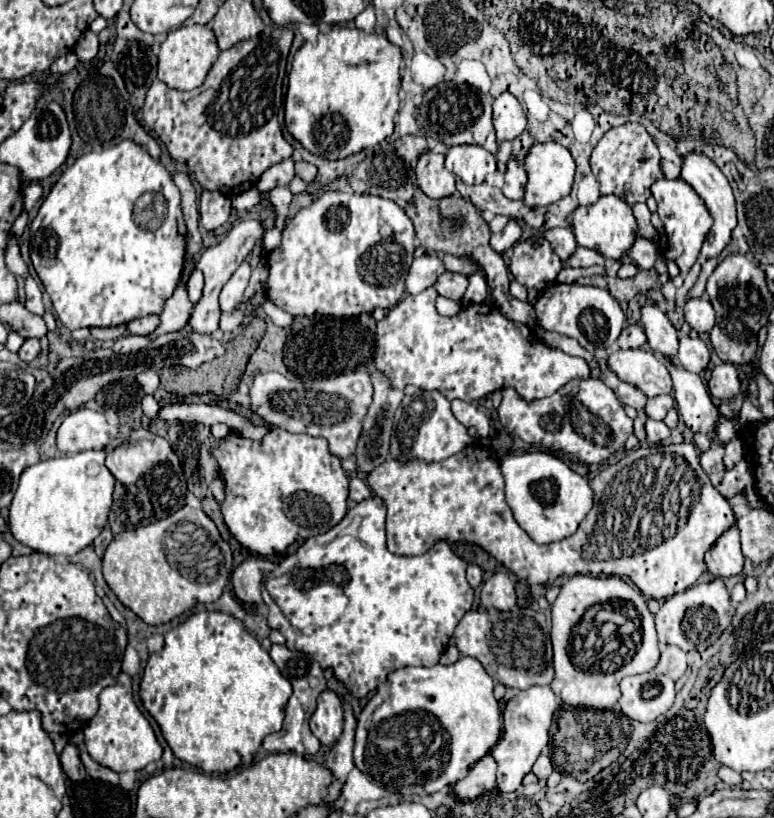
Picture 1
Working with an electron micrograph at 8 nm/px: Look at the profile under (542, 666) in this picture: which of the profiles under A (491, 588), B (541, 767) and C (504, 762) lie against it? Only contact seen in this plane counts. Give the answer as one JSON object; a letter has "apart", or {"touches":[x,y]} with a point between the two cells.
{"A":{"touches":[508,609]},"B":"apart","C":{"touches":[531,686]}}

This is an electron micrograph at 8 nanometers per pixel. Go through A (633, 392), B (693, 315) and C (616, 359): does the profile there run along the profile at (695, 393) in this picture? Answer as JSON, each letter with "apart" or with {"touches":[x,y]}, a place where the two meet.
{"A":"apart","B":"apart","C":{"touches":[668,373]}}

